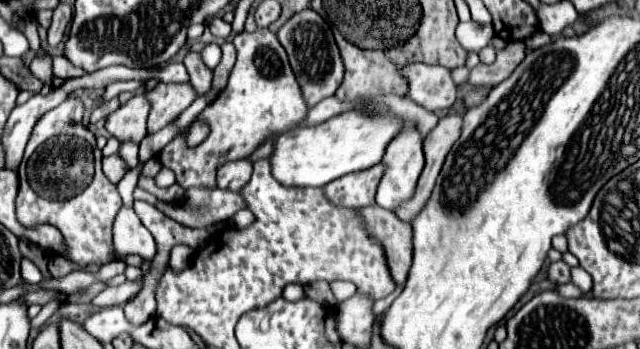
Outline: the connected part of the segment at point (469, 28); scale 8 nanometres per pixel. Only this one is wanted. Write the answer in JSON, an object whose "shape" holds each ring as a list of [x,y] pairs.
{"shape":[[[466,21],[466,23],[460,23],[458,29],[456,29],[456,39],[458,43],[466,49],[466,51],[474,51],[474,53],[480,53],[492,39],[494,35],[494,29],[492,27],[484,27],[484,25],[478,25],[474,21]]]}

